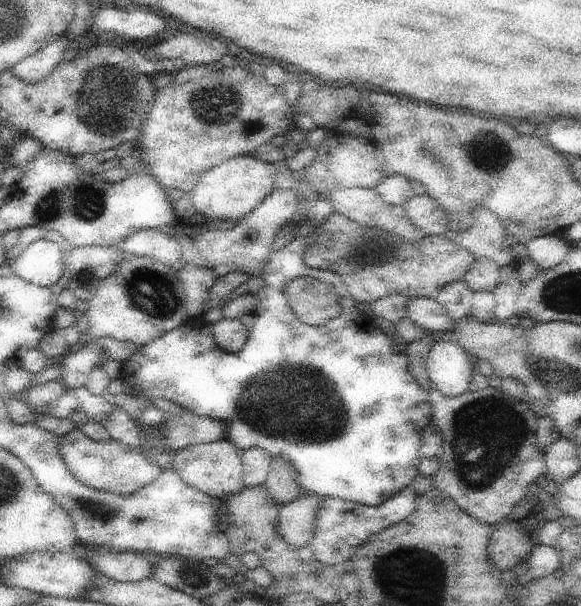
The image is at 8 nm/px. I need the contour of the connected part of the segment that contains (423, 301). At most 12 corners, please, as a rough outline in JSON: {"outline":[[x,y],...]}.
{"outline":[[414,297],[406,313],[430,333],[454,325],[443,305],[430,297]]}

